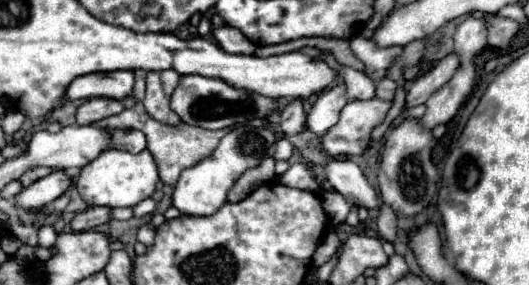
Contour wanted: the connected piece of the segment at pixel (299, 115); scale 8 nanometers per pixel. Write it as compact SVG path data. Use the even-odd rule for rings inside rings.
M300 99L296 101L290 101L284 111L282 111L282 131L286 135L296 135L304 129L304 123L306 123L306 111L304 111L304 105Z

